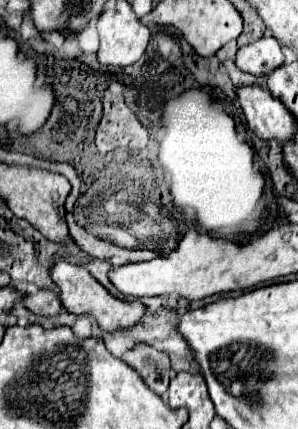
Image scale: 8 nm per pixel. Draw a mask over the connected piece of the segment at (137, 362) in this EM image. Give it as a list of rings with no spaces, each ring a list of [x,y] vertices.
[[[137,345],[123,355],[123,361],[139,373],[139,377],[151,391],[155,391],[157,395],[163,395],[167,391],[171,365],[165,353],[149,345]]]

